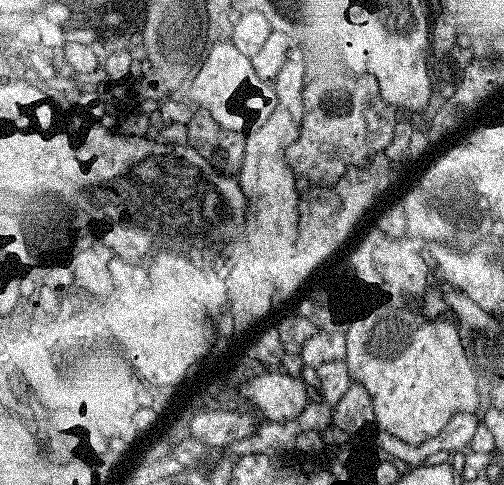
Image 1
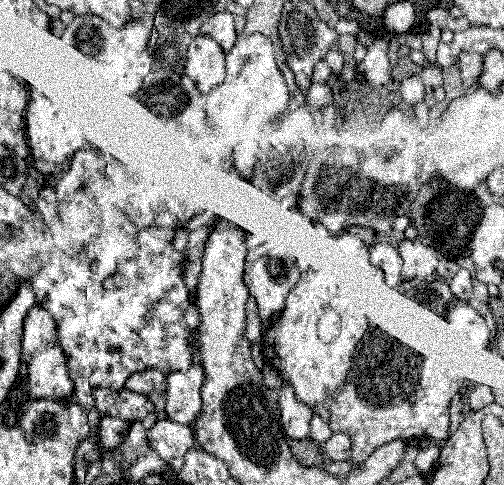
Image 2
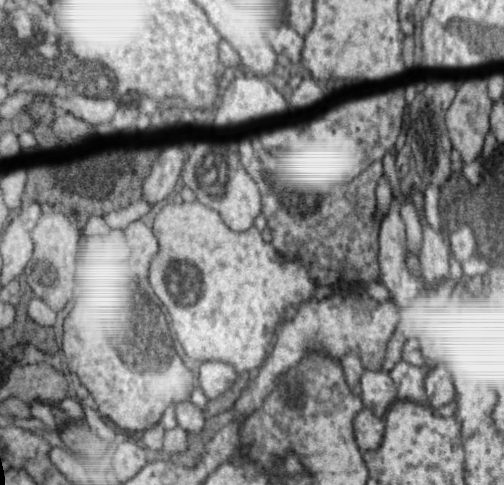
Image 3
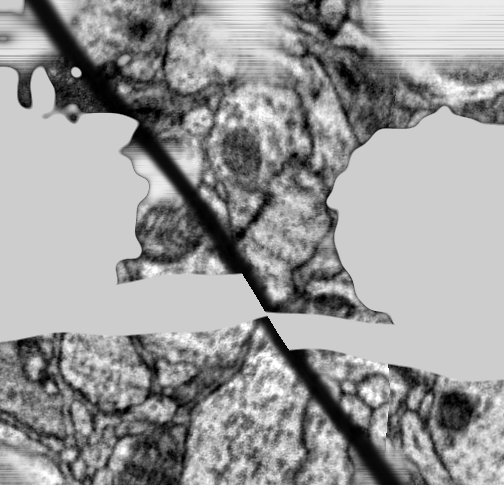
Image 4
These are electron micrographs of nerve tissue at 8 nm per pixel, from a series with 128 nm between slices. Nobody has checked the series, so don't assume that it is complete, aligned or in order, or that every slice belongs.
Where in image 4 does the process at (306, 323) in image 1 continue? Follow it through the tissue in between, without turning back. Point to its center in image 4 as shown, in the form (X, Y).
(377, 391)

